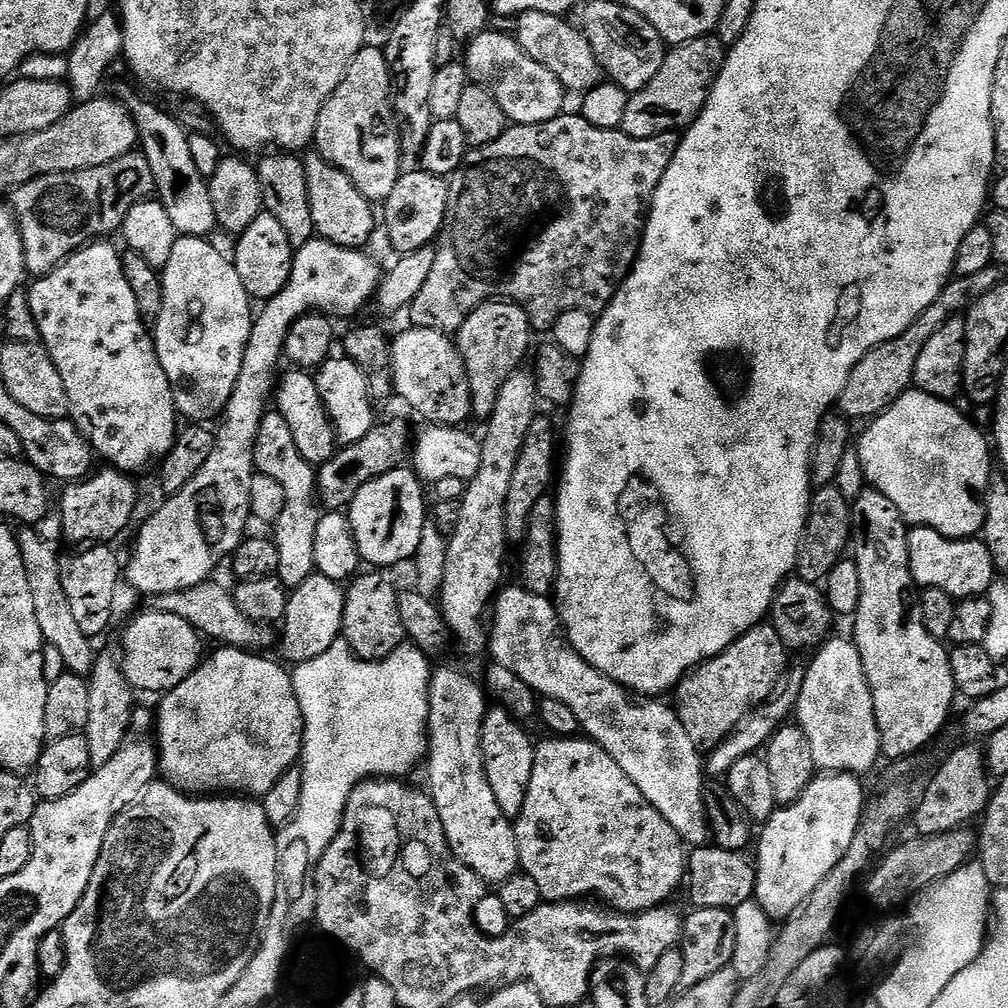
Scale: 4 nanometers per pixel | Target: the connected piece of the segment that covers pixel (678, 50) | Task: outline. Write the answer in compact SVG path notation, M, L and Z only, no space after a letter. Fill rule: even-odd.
M716 34L675 45L665 55L662 66L658 66L658 74L650 78L648 85L629 95L626 114L622 118L619 131L636 140L645 140L651 136L660 136L663 132L687 129L704 109L704 103L708 100L725 55L725 41Z

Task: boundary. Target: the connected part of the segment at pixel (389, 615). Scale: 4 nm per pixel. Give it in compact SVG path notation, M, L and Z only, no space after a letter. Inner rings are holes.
M357 575L345 591L345 612L342 640L352 647L351 655L365 662L389 656L405 643L404 623L399 614L398 588L380 576Z

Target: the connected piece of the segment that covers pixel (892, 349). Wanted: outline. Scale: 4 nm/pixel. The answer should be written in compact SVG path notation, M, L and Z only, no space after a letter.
M986 271L973 276L956 276L949 280L948 285L942 290L942 294L938 294L938 298L934 298L934 302L930 302L930 306L926 306L926 310L922 310L920 317L905 332L898 334L898 338L868 351L858 362L858 366L854 366L854 370L842 390L838 408L845 413L841 413L852 422L864 419L867 421L869 418L875 418L881 412L885 412L902 393L909 391L913 387L914 362L918 358L922 346L951 316L971 308L973 299L981 292L988 292L991 288L996 287L998 280L992 275L991 271Z

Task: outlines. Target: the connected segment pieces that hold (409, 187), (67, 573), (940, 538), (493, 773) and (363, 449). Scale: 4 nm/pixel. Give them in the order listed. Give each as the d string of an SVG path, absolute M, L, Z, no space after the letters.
M423 170L415 171L405 171L394 190L390 190L390 198L382 204L382 228L388 231L389 242L400 254L429 247L439 237L444 226L444 216L448 213L449 181L445 177L432 176Z
M88 546L83 550L76 550L73 556L64 556L60 562L60 585L66 590L66 602L70 602L70 611L74 613L74 619L82 634L90 638L100 636L108 628L112 620L112 603L116 600L116 583L122 580L122 560L119 560L108 546Z
M916 526L909 531L908 561L912 567L912 581L917 587L937 588L950 594L957 602L970 600L973 596L984 596L993 587L992 579L998 575L983 539L950 540L933 528Z
M489 707L484 717L484 725L480 731L480 749L484 755L484 773L490 782L490 790L494 790L494 798L502 810L502 814L509 818L519 816L526 790L530 782L530 774L534 766L536 748L534 740L524 733L524 724L514 717L507 708Z
M377 423L370 430L370 434L366 434L366 438L343 445L326 463L319 465L316 474L319 503L328 510L347 509L358 490L366 486L366 482L401 467L405 463L409 448L410 436L408 440L408 432L402 425Z

